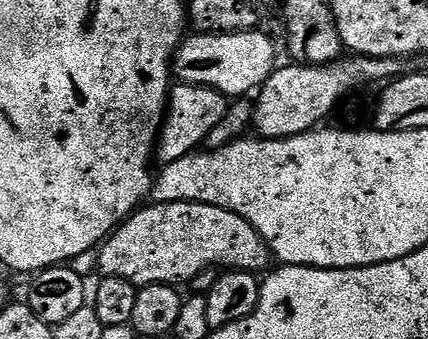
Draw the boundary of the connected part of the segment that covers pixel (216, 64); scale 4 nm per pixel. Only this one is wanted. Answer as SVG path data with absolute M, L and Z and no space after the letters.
M255 28L233 34L193 33L185 37L174 55L175 77L177 74L180 77L177 79L189 86L212 86L228 100L243 98L259 91L278 66L276 46L271 36L262 31Z

